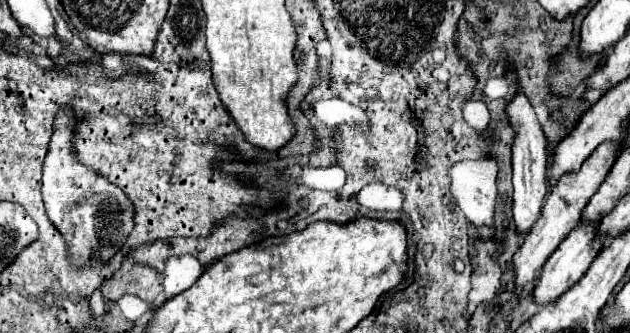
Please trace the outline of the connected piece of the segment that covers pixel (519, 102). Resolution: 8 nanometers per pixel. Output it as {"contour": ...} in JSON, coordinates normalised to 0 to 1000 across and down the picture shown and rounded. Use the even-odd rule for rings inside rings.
{"contour":[[[822,261],[816,291],[803,309],[803,345],[810,363],[810,381],[816,387],[816,429],[813,429],[813,508],[816,508],[816,670],[819,700],[838,706],[851,664],[860,646],[860,610],[870,580],[867,562],[867,489],[870,489],[870,447],[867,447],[867,411],[854,369],[854,351],[832,285],[832,273]]]}

